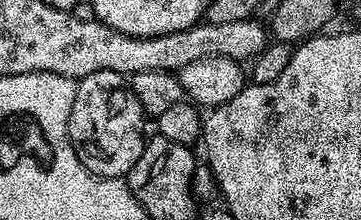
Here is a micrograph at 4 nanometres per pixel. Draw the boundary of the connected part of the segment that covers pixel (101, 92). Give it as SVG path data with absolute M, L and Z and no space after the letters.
M96 71L78 81L76 99L68 119L68 135L80 163L84 163L94 176L125 178L129 174L148 140L142 121L144 114L123 74Z

